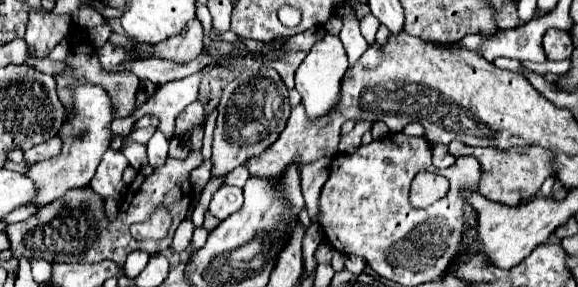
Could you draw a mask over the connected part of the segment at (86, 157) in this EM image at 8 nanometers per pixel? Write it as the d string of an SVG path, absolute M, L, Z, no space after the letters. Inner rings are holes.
M77 83L73 87L73 97L75 97L75 113L67 117L67 121L63 123L63 127L59 131L61 137L63 137L61 155L49 159L49 161L39 161L39 163L31 165L25 171L25 175L31 177L31 181L37 187L35 199L31 199L31 203L27 203L27 205L45 207L51 201L63 197L63 193L67 189L85 187L93 179L95 169L97 169L97 165L101 161L101 155L111 145L111 141L109 141L109 137L111 137L109 125L113 121L113 109L111 109L111 99L109 99L107 91L103 91L101 87L91 85L91 83L85 83L85 85ZM81 131L85 131L85 137L81 141L77 141L75 135L81 133Z

